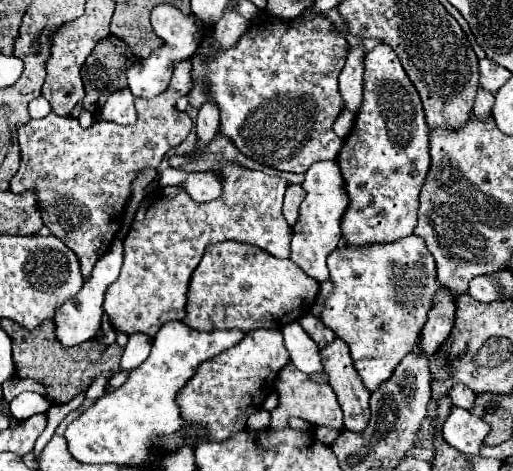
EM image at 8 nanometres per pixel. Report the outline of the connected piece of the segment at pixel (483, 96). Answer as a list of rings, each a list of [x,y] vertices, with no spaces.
[[[477,90],[477,98],[475,98],[475,106],[473,106],[473,116],[477,120],[489,120],[491,118],[491,108],[493,108],[493,94],[487,90]]]

